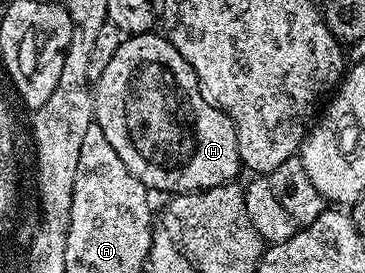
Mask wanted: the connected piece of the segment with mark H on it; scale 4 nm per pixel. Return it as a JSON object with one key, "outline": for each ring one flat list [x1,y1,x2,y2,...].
{"outline":[[161,32,135,33,123,39,120,47,116,47,116,55,112,55,108,67,104,67,104,75,100,75,93,82,92,92,94,95,94,120,100,127,100,131,104,131,104,139,108,139,108,143,112,143,112,151,116,151,116,155,120,155,120,159,124,159,124,167,128,167,128,171,132,171,132,175,136,175,136,179,140,179,140,183,145,185,147,190,163,189,166,195,198,193,202,189,231,184,237,178,234,176,237,175,238,169,243,168,233,119,208,100,206,94,202,92,193,67,186,62,184,55,180,55,180,51,176,51,176,47,172,47,172,43]]}

